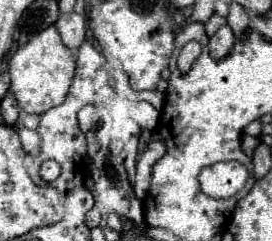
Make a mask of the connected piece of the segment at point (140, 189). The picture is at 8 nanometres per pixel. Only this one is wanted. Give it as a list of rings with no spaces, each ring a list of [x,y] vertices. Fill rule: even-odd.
[[[155,139],[155,145],[147,145],[147,149],[139,155],[137,181],[135,181],[135,195],[139,199],[143,199],[147,195],[149,183],[151,183],[151,173],[153,173],[153,163],[157,163],[157,159],[161,159],[161,155],[165,155],[165,143],[161,143],[161,139]]]

